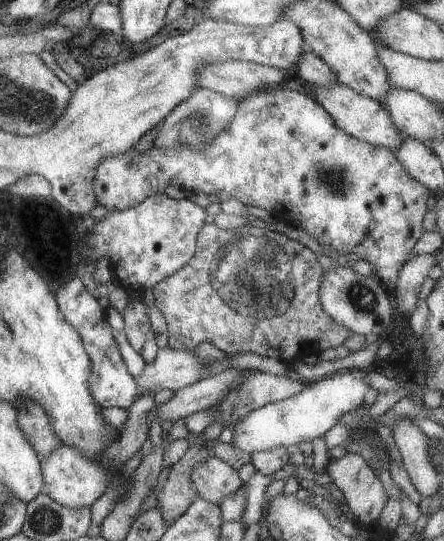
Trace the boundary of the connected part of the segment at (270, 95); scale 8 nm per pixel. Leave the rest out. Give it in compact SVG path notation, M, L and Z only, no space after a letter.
M275 87L267 90L257 90L257 92L250 92L245 98L238 101L235 114L229 121L229 124L213 140L211 144L202 149L188 149L188 148L164 148L159 146L151 146L141 152L136 148L129 148L127 152L123 154L115 154L115 156L109 156L109 158L103 159L98 164L98 174L95 175L93 187L95 189L95 196L99 200L99 204L105 207L107 210L118 211L125 210L126 208L134 207L136 204L145 200L148 196L154 194L161 194L167 186L175 186L180 188L184 192L203 192L203 194L215 194L218 192L226 192L229 198L239 200L241 204L245 206L255 206L262 208L269 212L270 215L277 217L283 210L289 212L292 216L297 217L297 224L299 228L305 230L305 232L314 238L318 243L328 246L331 250L336 250L337 253L354 254L358 258L364 257L371 268L372 274L379 276L379 280L383 280L383 284L387 284L389 290L393 293L393 286L397 283L398 274L400 268L403 266L403 262L407 260L409 256L409 250L413 248L413 245L418 242L423 228L421 228L421 218L425 216L427 212L427 188L419 181L413 178L410 173L407 173L399 164L399 159L394 155L390 149L379 148L375 145L367 144L362 140L357 140L355 137L350 137L342 129L335 126L334 121L330 117L330 113L326 111L318 102L307 98L305 94L300 94L293 89L283 89L281 87Z

